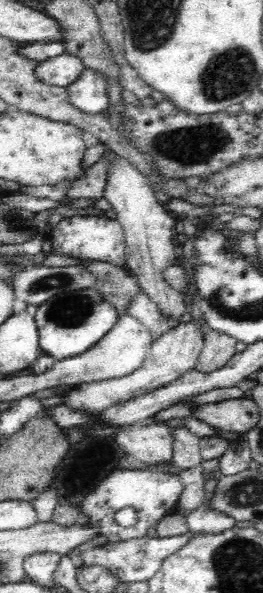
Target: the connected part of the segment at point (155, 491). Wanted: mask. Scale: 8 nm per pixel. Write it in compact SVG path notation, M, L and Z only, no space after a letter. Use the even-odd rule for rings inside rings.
M124 469L114 470L84 498L80 512L88 516L89 522L98 524L99 534L107 538L106 543L146 536L149 528L154 528L161 518L177 513L177 502L184 485L179 475L158 470ZM132 507L138 511L138 521L133 526L124 527L114 519L114 514Z

